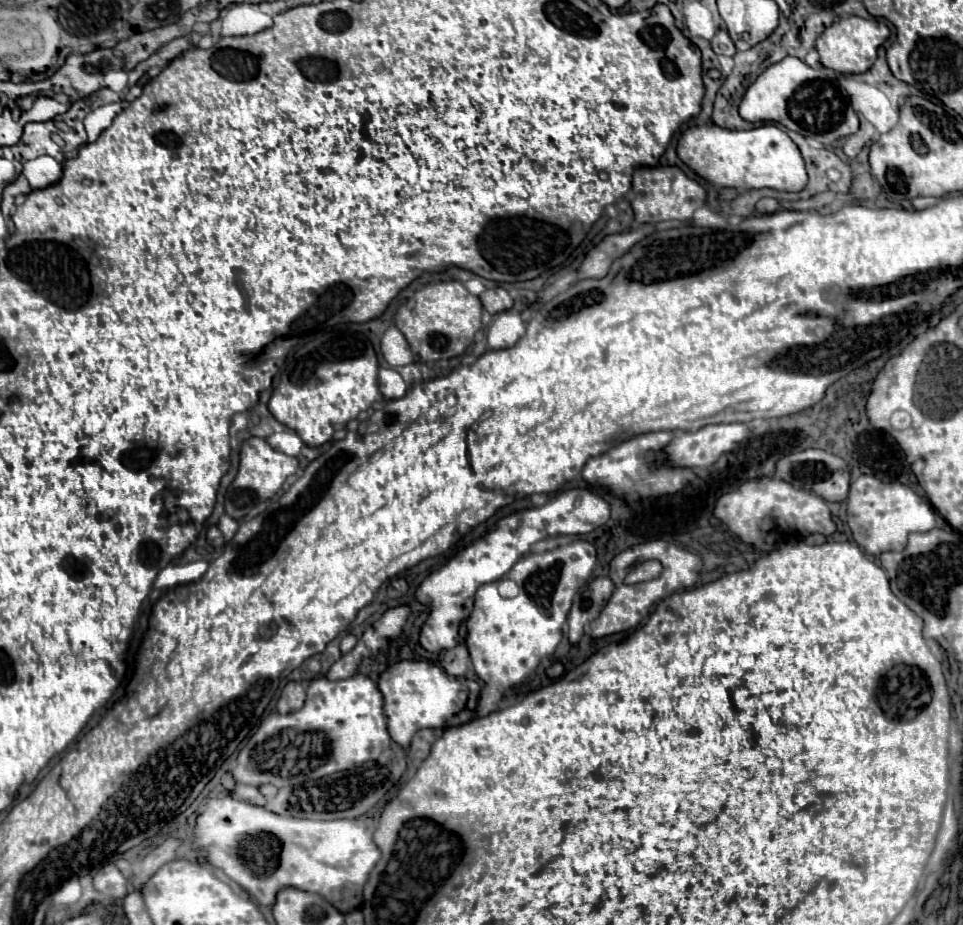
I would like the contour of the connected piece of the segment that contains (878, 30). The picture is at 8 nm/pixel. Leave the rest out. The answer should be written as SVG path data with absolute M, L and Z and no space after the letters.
M843 17L835 21L831 27L827 27L815 47L819 51L821 63L827 69L839 71L839 73L865 73L877 59L879 45L889 37L889 27L879 19L861 19L861 17Z

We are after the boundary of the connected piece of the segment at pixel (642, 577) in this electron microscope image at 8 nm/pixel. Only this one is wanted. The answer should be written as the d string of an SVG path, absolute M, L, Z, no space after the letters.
M643 561L641 565L637 565L637 567L627 575L627 577L629 577L629 585L655 579L655 577L659 577L659 573L661 573L661 563L659 563L659 561Z

